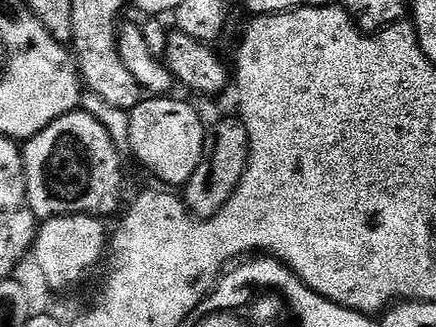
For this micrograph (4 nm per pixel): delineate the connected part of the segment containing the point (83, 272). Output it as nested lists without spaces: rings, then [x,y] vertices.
[[[64,215],[46,219],[37,228],[37,237],[33,240],[32,258],[37,258],[37,267],[45,278],[45,283],[53,291],[69,291],[77,287],[89,275],[89,270],[107,255],[107,235],[100,218],[95,215]]]

